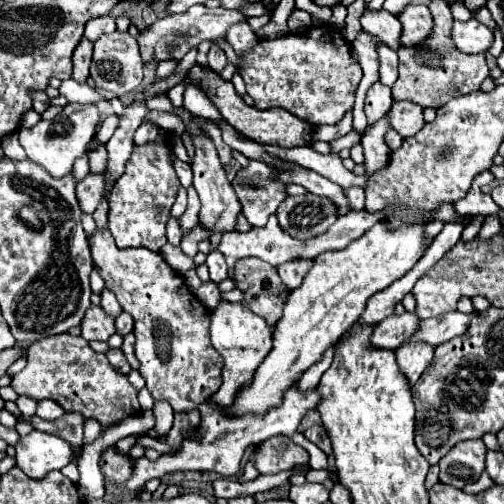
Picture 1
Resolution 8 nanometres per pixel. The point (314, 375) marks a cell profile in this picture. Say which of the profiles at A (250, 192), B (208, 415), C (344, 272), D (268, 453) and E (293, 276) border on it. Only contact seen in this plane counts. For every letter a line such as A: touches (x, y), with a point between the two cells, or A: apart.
A: apart
B: touches (305, 390)
C: touches (314, 363)
D: apart
E: apart

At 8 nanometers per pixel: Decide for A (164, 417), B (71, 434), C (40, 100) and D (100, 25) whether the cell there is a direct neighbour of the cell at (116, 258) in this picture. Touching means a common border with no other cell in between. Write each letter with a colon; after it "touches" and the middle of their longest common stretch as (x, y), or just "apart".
A: touches (168, 402)
B: apart
C: apart
D: apart

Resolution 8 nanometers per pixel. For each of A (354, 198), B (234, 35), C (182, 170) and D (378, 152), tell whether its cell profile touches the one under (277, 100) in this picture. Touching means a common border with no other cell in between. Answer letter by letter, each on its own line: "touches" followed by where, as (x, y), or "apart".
A: apart
B: touches (246, 51)
C: apart
D: apart

